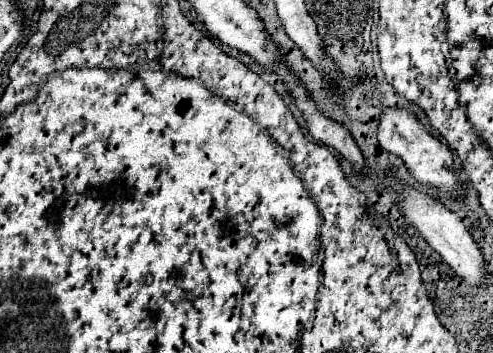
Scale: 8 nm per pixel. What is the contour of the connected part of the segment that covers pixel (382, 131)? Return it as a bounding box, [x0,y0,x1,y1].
[377,108,459,196]

